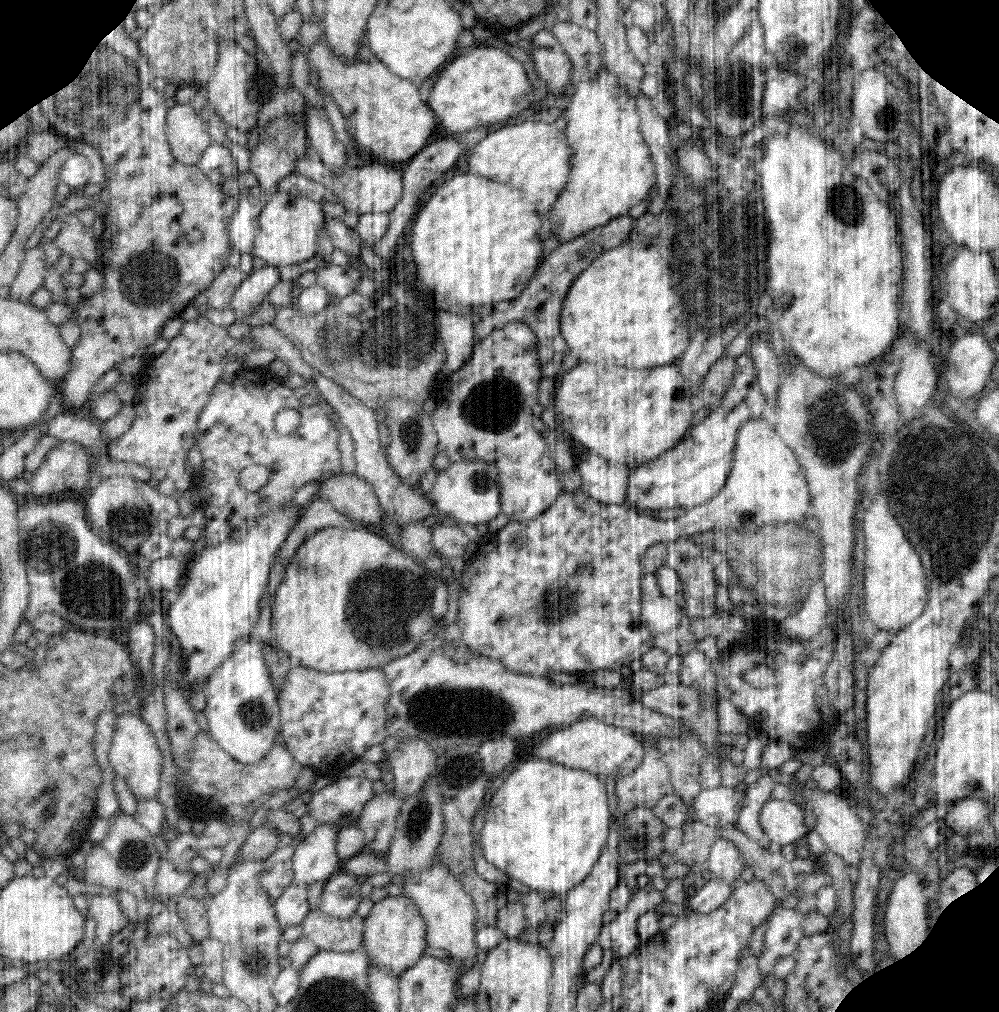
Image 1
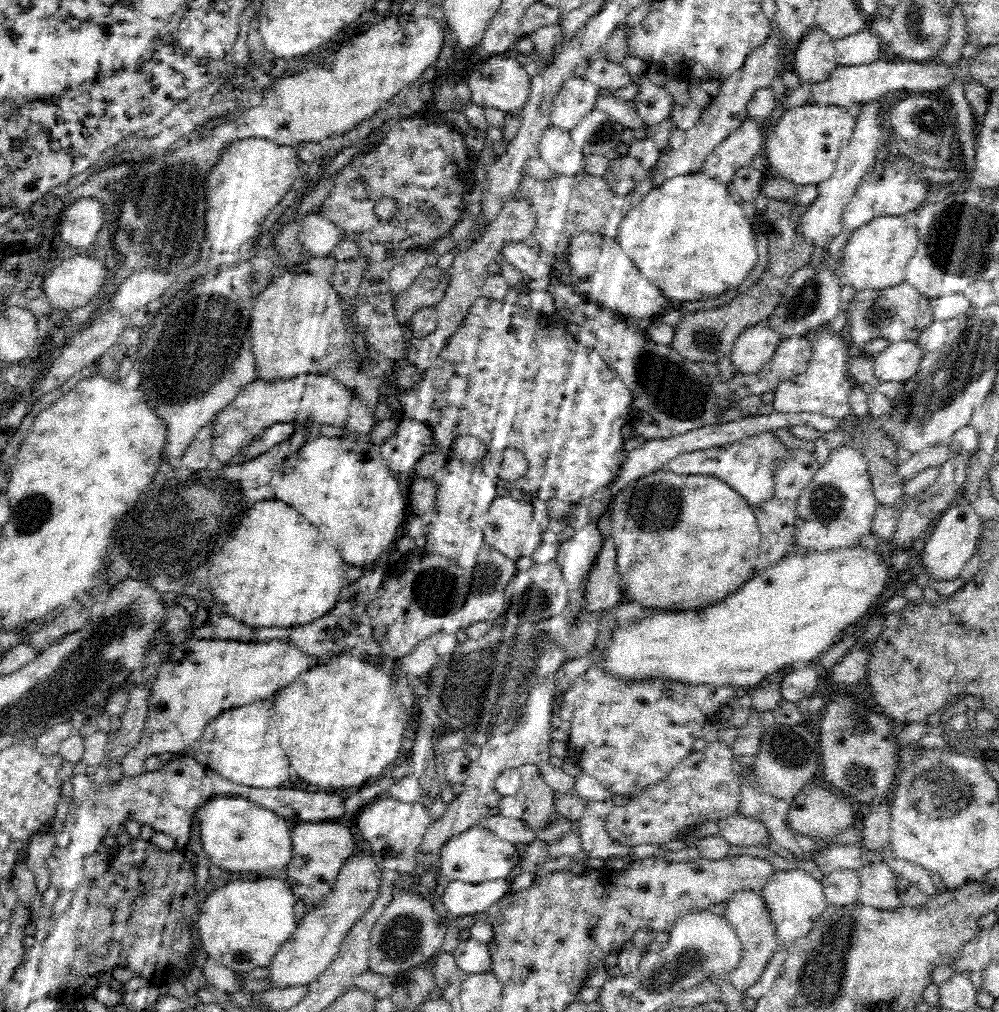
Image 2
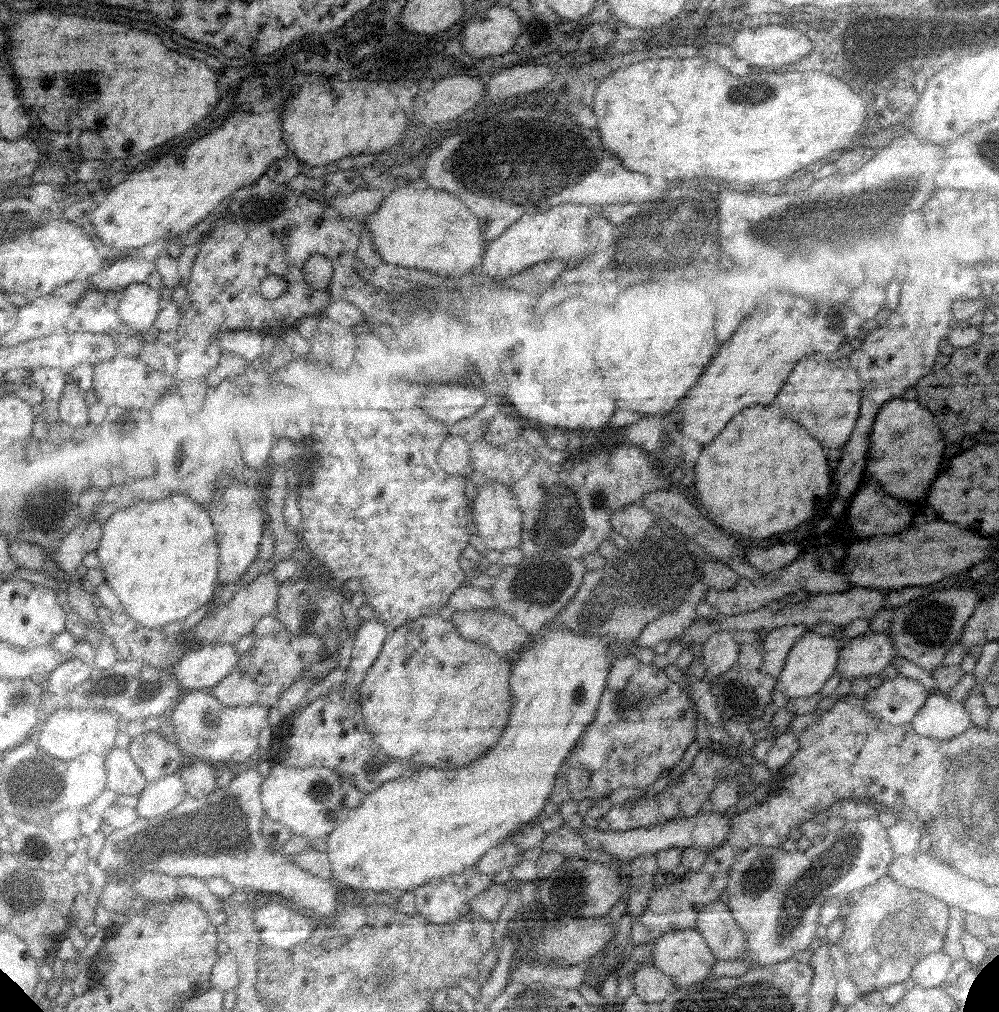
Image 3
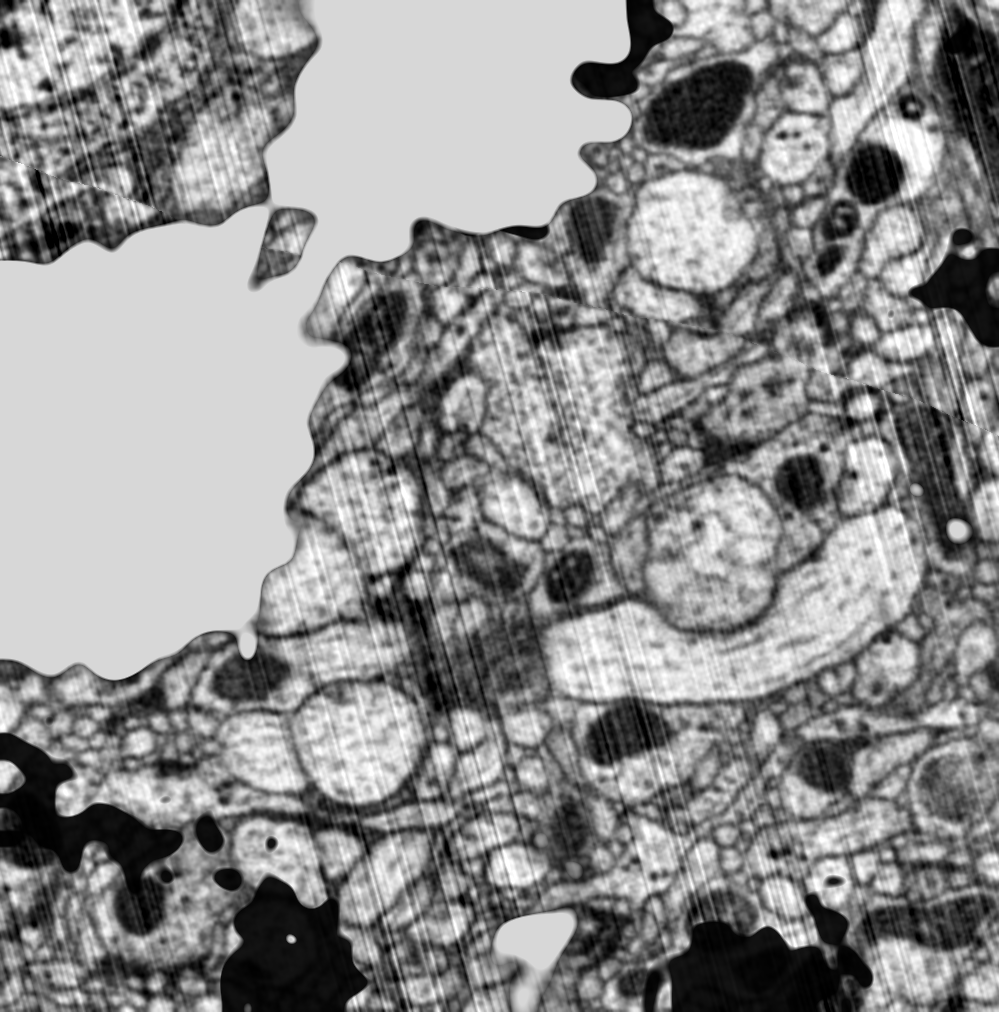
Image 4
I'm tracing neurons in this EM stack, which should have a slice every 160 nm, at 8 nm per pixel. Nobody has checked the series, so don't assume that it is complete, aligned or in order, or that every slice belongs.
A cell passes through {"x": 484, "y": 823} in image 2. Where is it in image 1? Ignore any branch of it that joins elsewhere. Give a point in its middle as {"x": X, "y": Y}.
{"x": 251, "y": 291}

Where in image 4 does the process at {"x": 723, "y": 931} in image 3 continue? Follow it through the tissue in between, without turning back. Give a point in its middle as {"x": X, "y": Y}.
{"x": 787, "y": 897}

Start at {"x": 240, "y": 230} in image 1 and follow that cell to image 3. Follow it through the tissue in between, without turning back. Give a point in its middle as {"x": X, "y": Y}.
{"x": 870, "y": 655}

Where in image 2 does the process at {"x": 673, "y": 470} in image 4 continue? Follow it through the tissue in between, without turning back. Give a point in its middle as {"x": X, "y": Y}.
{"x": 748, "y": 466}

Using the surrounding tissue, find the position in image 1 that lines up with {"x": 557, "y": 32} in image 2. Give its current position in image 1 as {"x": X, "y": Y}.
{"x": 776, "y": 895}

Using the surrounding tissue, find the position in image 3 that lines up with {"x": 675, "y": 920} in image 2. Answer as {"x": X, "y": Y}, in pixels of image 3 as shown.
{"x": 772, "y": 859}

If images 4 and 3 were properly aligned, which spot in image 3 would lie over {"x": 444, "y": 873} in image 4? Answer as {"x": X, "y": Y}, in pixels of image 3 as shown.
{"x": 844, "y": 614}

